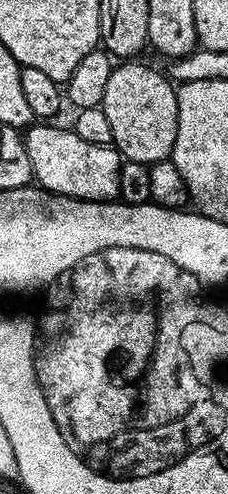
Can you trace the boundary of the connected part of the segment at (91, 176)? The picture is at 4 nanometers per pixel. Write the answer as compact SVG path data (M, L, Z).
M34 125L25 132L28 161L32 161L34 179L41 190L51 195L66 195L69 199L84 199L91 203L108 203L119 198L123 156L117 147L92 145L84 141L69 126Z

